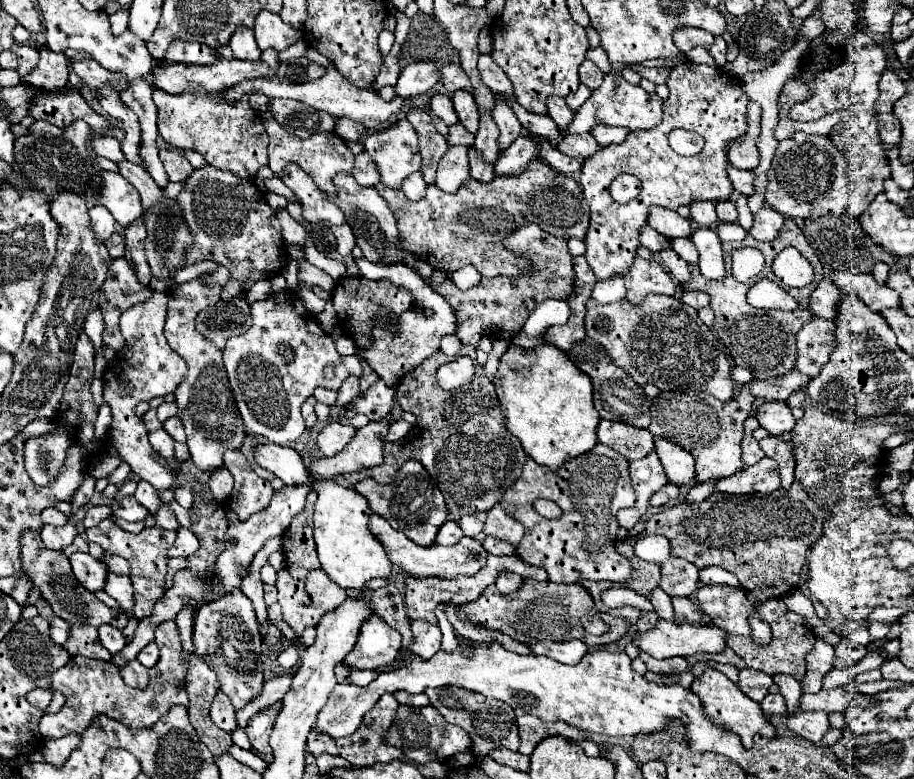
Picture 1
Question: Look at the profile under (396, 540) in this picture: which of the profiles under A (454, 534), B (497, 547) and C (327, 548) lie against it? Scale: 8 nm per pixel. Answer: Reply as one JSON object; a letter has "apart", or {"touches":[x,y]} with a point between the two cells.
{"A":{"touches":[450,545]},"B":{"touches":[484,548]},"C":{"touches":[378,540]}}

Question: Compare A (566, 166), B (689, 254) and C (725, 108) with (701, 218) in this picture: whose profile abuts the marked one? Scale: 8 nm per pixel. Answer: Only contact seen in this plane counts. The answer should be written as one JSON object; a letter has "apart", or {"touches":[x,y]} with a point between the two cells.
{"A":"apart","B":"apart","C":{"touches":[701,199]}}

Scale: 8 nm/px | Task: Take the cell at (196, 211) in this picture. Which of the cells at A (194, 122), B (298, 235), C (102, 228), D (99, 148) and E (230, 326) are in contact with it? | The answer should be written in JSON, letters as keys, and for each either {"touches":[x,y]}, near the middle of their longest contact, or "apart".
{"A":{"touches":[228,170]},"B":{"touches":[280,229]},"C":"apart","D":"apart","E":{"touches":[233,297]}}

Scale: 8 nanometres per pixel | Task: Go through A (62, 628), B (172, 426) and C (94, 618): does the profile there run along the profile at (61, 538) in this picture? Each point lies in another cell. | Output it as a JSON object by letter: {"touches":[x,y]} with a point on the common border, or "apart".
{"A":"apart","B":"apart","C":{"touches":[45,545]}}

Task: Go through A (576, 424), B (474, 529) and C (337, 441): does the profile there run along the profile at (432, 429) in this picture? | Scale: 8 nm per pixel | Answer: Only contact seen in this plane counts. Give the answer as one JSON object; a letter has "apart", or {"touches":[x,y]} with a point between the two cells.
{"A":{"touches":[505,423]},"B":{"touches":[472,514]},"C":"apart"}

